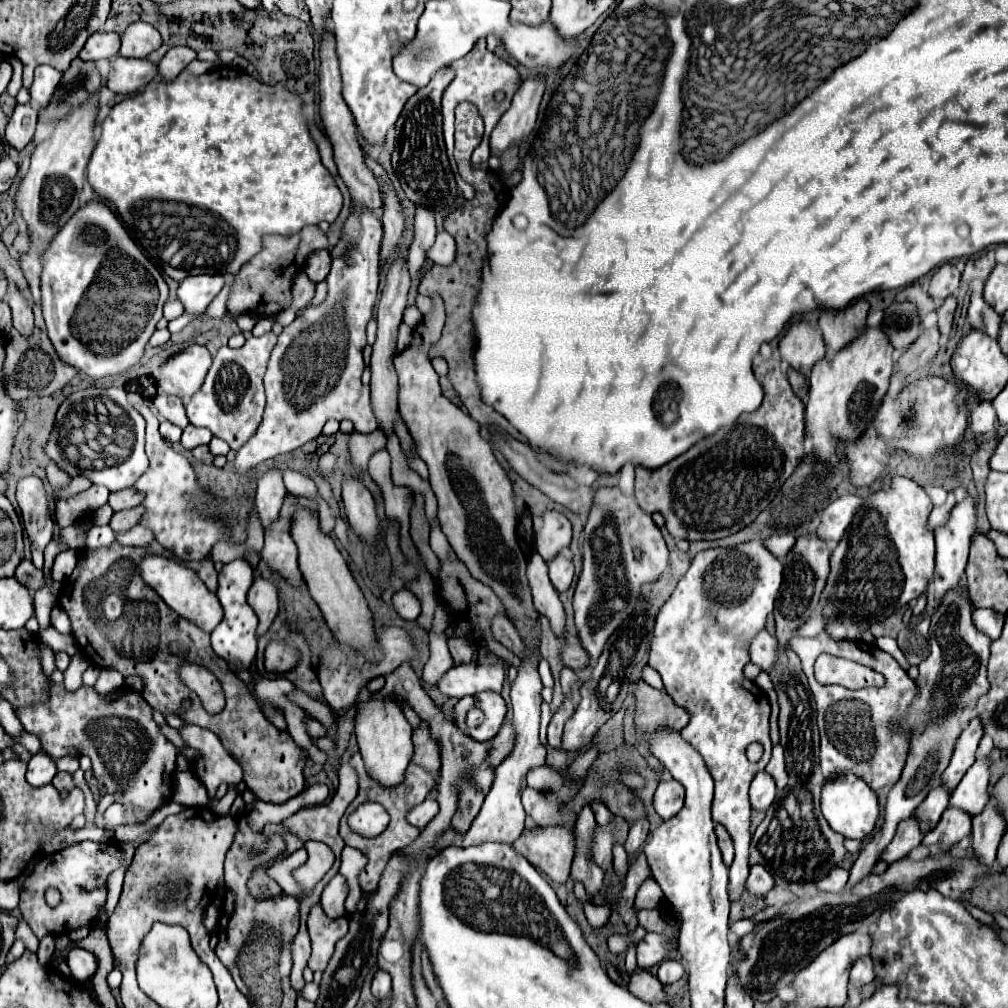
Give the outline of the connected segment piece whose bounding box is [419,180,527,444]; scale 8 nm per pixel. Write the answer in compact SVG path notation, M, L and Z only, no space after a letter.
M499 180L495 184L495 188L475 188L475 198L465 202L465 206L453 214L447 216L445 220L445 230L449 234L453 234L455 242L457 242L457 258L451 266L431 266L429 272L423 276L421 284L419 284L419 294L425 296L441 296L445 302L445 310L447 310L447 322L443 328L443 336L441 340L433 346L431 354L439 354L447 360L449 364L449 380L453 384L453 388L457 390L457 394L461 396L461 402L465 404L465 408L469 410L469 416L481 424L481 428L489 430L491 424L499 426L501 430L505 430L507 434L511 434L513 438L521 440L527 444L527 440L491 406L487 406L481 400L481 392L479 392L479 384L477 384L477 374L475 374L475 326L473 326L473 308L477 304L477 296L481 292L481 268L483 268L483 248L487 248L487 234L493 226L495 216L499 214L499 210L505 206L507 202L507 186Z

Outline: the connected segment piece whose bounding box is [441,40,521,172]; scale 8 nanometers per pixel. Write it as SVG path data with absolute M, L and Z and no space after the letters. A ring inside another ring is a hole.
M479 40L467 56L453 62L453 68L455 68L457 74L443 92L443 102L441 102L443 110L441 112L443 112L443 136L445 136L445 142L447 142L447 154L449 154L453 172L455 172L455 160L453 160L453 120L455 120L453 112L455 112L455 106L459 102L473 102L477 106L479 114L483 116L483 120L485 120L485 138L483 138L483 144L473 152L473 164L477 166L481 162L487 162L487 158L489 158L489 134L491 134L493 126L497 124L497 120L503 116L503 112L509 108L515 92L521 86L521 78L519 78L519 72L513 66L509 66L507 62L503 62L501 58L497 58L495 54L491 54L485 48L485 40ZM497 92L505 94L503 102L495 100Z

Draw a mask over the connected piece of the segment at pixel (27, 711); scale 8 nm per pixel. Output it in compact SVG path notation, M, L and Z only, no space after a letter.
M51 684L51 698L49 698L49 704L35 704L35 706L23 708L23 710L17 712L17 716L19 716L21 724L23 724L23 728L25 728L29 734L35 734L35 736L41 740L41 748L43 748L45 754L49 754L49 756L53 756L53 758L57 758L57 756L83 756L83 754L89 756L91 762L93 762L95 778L103 782L103 786L107 788L107 792L117 794L117 802L121 802L121 804L127 806L129 810L133 810L133 808L143 808L143 810L147 810L147 812L153 812L153 810L157 810L161 804L167 802L167 798L169 798L169 794L171 794L171 772L169 772L169 788L167 788L167 784L165 784L165 776L163 776L163 774L165 774L165 766L167 766L169 754L171 754L171 760L173 760L173 756L177 756L177 748L175 748L171 742L165 740L165 736L161 734L159 726L157 726L155 720L153 720L153 708L143 700L143 696L141 696L139 692L119 688L119 690L113 690L113 692L105 694L105 696L99 696L99 694L97 694L93 688L89 688L89 686L83 686L83 688L75 690L75 692L67 692L63 686Z

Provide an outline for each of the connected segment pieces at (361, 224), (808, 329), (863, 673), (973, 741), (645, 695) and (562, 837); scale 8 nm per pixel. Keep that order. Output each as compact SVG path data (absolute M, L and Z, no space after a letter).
M353 204L341 230L341 240L349 240L349 248L345 258L333 258L331 262L331 272L325 278L325 302L319 306L309 304L301 310L297 318L283 328L271 352L265 372L265 414L251 440L237 450L235 468L239 474L315 440L331 418L351 420L355 430L361 434L369 434L379 428L371 408L369 388L361 384L361 374L365 368L365 328L373 318L377 300L381 236L383 230L377 214Z
M799 320L793 322L781 338L779 352L783 362L809 376L813 364L825 356L825 342L817 328L805 320Z
M819 656L815 662L815 678L821 684L839 684L851 690L881 688L885 678L871 668L861 668L857 662L835 656Z
M973 718L969 722L969 726L963 730L963 734L959 736L957 744L955 744L955 752L953 758L947 766L947 770L941 776L941 782L947 788L955 788L959 784L959 780L965 776L967 768L975 762L975 750L979 746L979 740L983 736L983 728L981 728L981 718Z
M643 680L637 682L635 698L637 698L635 724L645 732L653 732L659 726L671 726L675 730L681 730L691 718L689 712L679 708L669 694L651 688Z
M537 826L533 830L525 830L523 836L513 842L513 848L551 880L563 884L569 878L575 854L575 836L569 828Z

